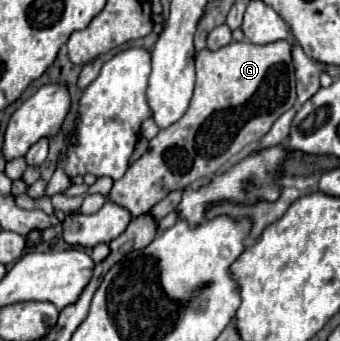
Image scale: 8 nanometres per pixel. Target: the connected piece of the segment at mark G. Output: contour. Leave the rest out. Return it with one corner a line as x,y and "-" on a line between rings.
287,40
271,42
271,44
251,44
251,42
231,42
215,52
201,50
195,58
197,66
197,82
191,104
181,120
171,124
149,142
149,150
135,160
125,176
113,184
109,200
127,208
133,218
147,214
157,202
161,202
173,190
185,190
201,178
215,174
223,168
231,158
235,158
243,148
259,142
273,126
273,122
287,112
297,96
295,96
295,66
291,58
293,44

